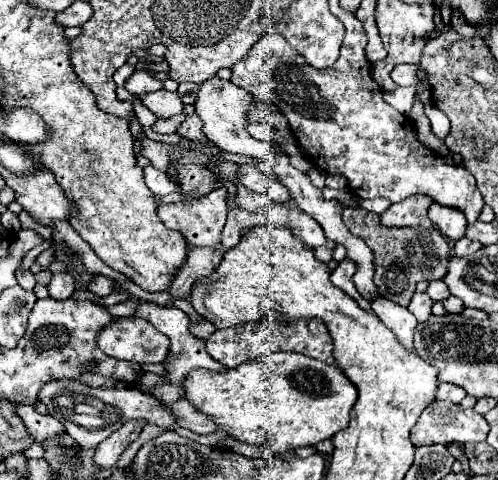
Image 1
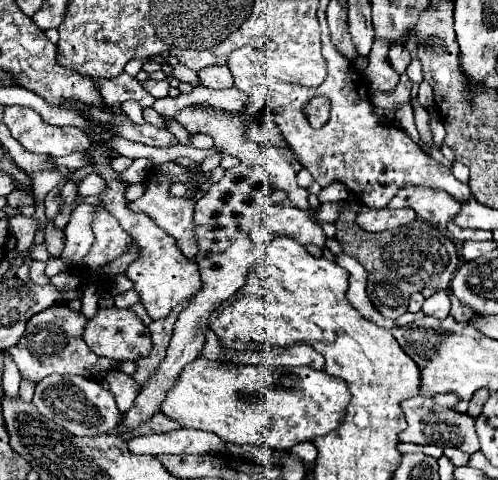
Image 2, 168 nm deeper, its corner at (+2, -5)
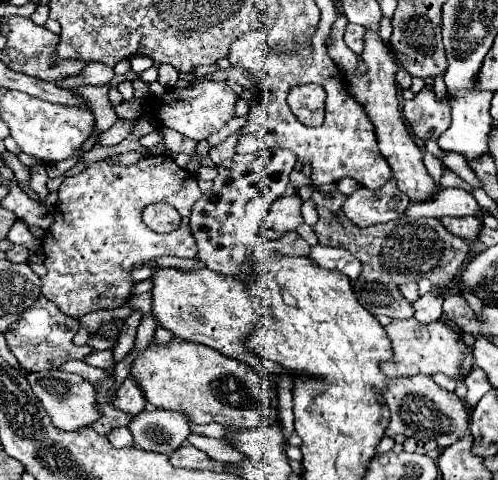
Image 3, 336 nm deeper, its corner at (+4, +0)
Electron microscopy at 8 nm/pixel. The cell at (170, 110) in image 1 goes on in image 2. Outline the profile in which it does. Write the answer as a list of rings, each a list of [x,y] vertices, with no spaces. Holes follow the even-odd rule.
[[[122,72],[114,80],[100,80],[98,88],[106,106],[122,106],[126,100],[136,100],[142,108],[150,108],[156,100],[142,88],[136,78],[128,76],[126,72]]]

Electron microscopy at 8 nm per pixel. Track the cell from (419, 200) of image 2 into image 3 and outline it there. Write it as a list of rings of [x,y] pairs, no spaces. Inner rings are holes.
[[[366,29],[364,33],[364,51],[360,55],[360,59],[366,63],[366,75],[360,77],[358,81],[348,81],[348,93],[352,93],[352,97],[362,103],[368,111],[368,117],[372,119],[374,127],[376,127],[376,139],[380,145],[382,155],[386,157],[388,165],[392,167],[392,173],[396,175],[398,181],[398,189],[404,191],[412,203],[420,203],[426,201],[430,197],[436,195],[436,185],[430,179],[424,163],[422,163],[422,151],[418,141],[412,137],[412,133],[408,131],[408,125],[400,113],[400,99],[398,99],[398,85],[394,81],[394,75],[398,73],[396,61],[392,57],[392,51],[386,47],[386,43],[382,41],[382,37],[376,31]]]

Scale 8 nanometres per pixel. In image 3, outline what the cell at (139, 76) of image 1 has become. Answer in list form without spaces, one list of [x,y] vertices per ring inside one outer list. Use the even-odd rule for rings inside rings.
[[[160,65],[158,67],[158,83],[164,85],[166,89],[174,87],[176,81],[178,81],[178,77],[180,77],[180,73],[172,65]]]

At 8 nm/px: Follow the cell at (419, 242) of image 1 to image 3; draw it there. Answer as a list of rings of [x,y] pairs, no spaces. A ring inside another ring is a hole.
[[[314,191],[312,199],[320,215],[318,223],[312,227],[318,243],[352,251],[352,255],[362,263],[362,273],[352,283],[356,293],[366,293],[366,299],[360,299],[360,305],[364,305],[364,309],[368,309],[372,315],[386,315],[390,319],[412,317],[412,305],[398,291],[398,285],[402,281],[418,281],[422,277],[428,277],[434,287],[448,287],[460,275],[460,269],[468,257],[464,239],[478,237],[482,229],[482,221],[476,217],[440,217],[440,221],[432,217],[400,217],[388,223],[360,229],[352,225],[342,213],[346,195],[342,195],[340,191]]]

